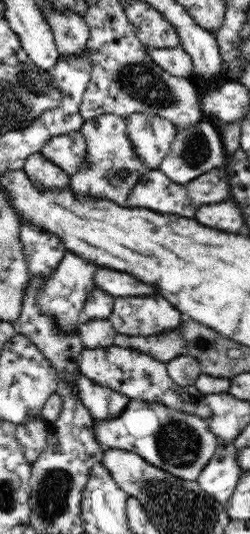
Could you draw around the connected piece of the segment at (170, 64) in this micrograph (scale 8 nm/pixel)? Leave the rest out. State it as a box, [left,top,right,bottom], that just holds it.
[147,46,194,79]

